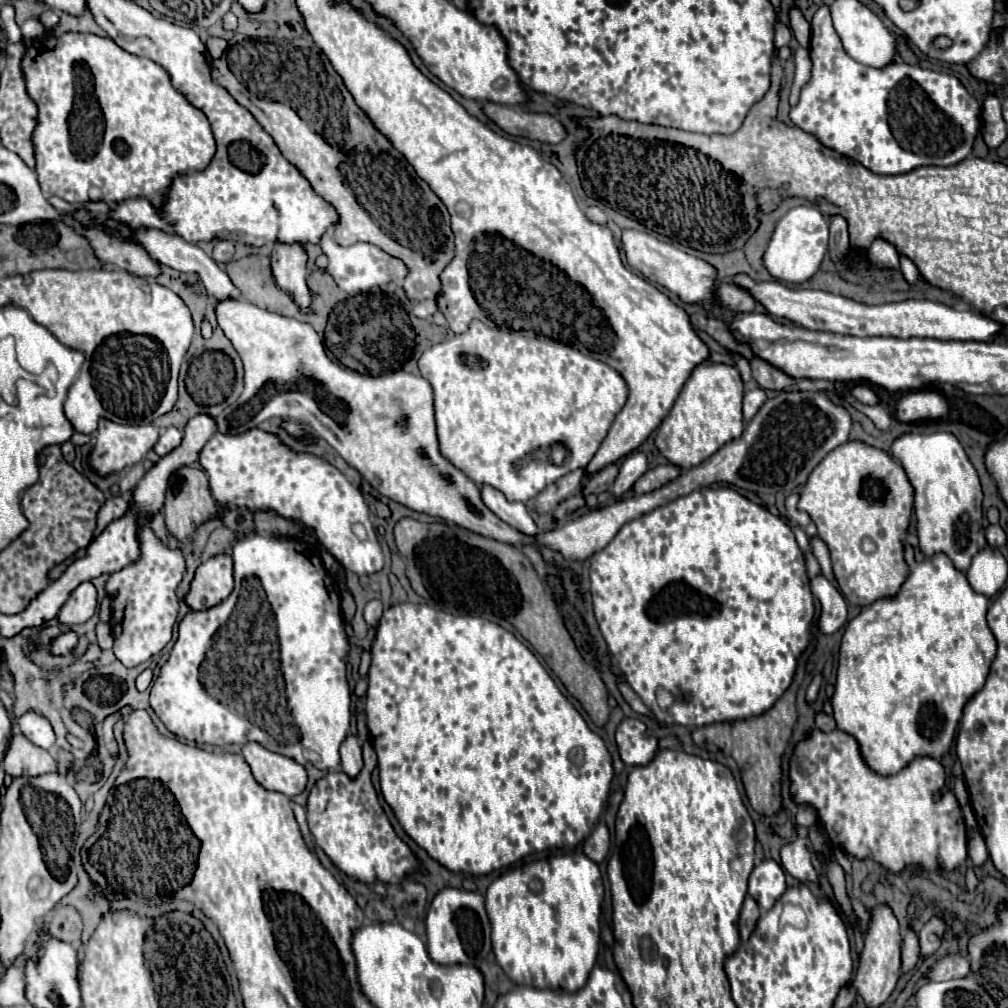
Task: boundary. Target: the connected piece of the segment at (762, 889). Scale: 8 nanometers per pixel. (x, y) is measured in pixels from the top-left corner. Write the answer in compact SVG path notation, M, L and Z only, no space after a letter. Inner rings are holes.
M766 859L754 867L750 881L748 881L748 893L756 897L758 905L764 911L772 909L772 905L780 899L784 889L786 889L784 871L776 861Z

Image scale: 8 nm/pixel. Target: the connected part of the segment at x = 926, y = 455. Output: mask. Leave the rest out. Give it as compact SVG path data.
M944 431L930 435L904 433L892 443L892 455L900 459L916 489L914 513L922 553L934 555L942 551L960 571L966 571L972 557L986 547L986 537L982 533L982 485L964 447L952 433Z

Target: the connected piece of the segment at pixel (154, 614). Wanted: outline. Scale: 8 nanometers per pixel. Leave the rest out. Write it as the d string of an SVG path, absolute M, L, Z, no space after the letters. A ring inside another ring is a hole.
M138 521L136 535L140 543L140 559L112 573L106 583L106 597L112 601L112 627L120 629L120 633L112 633L114 655L124 667L142 665L172 641L180 611L176 589L186 573L186 555L182 549L164 545L142 521Z

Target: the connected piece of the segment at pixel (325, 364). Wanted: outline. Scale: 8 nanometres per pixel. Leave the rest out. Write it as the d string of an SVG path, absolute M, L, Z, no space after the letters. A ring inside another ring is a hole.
M222 299L214 305L214 311L218 327L232 341L234 349L238 351L244 363L244 391L234 403L234 411L222 411L216 417L218 433L240 435L254 429L258 423L270 417L292 417L296 421L304 421L322 439L326 439L340 453L340 457L352 469L356 469L362 475L362 479L368 481L380 495L412 511L452 521L462 529L502 543L510 545L532 543L528 541L528 537L520 537L520 533L516 533L516 529L512 529L510 525L504 525L504 521L500 521L484 505L480 497L480 487L440 453L434 423L432 387L422 375L396 371L372 377L360 375L348 367L340 367L326 355L322 337L308 323L270 313L252 303L244 303L244 299Z

